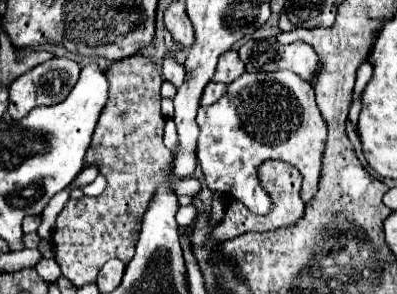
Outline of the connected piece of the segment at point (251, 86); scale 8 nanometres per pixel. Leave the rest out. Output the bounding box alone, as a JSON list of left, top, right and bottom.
[196,73,326,211]

